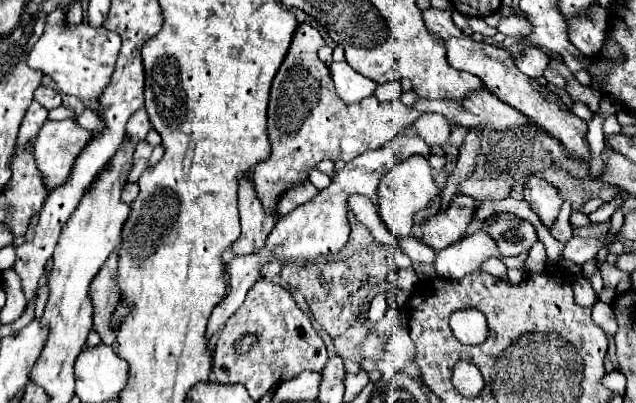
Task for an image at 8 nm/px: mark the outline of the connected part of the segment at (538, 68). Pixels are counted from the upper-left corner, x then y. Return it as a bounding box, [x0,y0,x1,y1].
[515,48,548,78]

